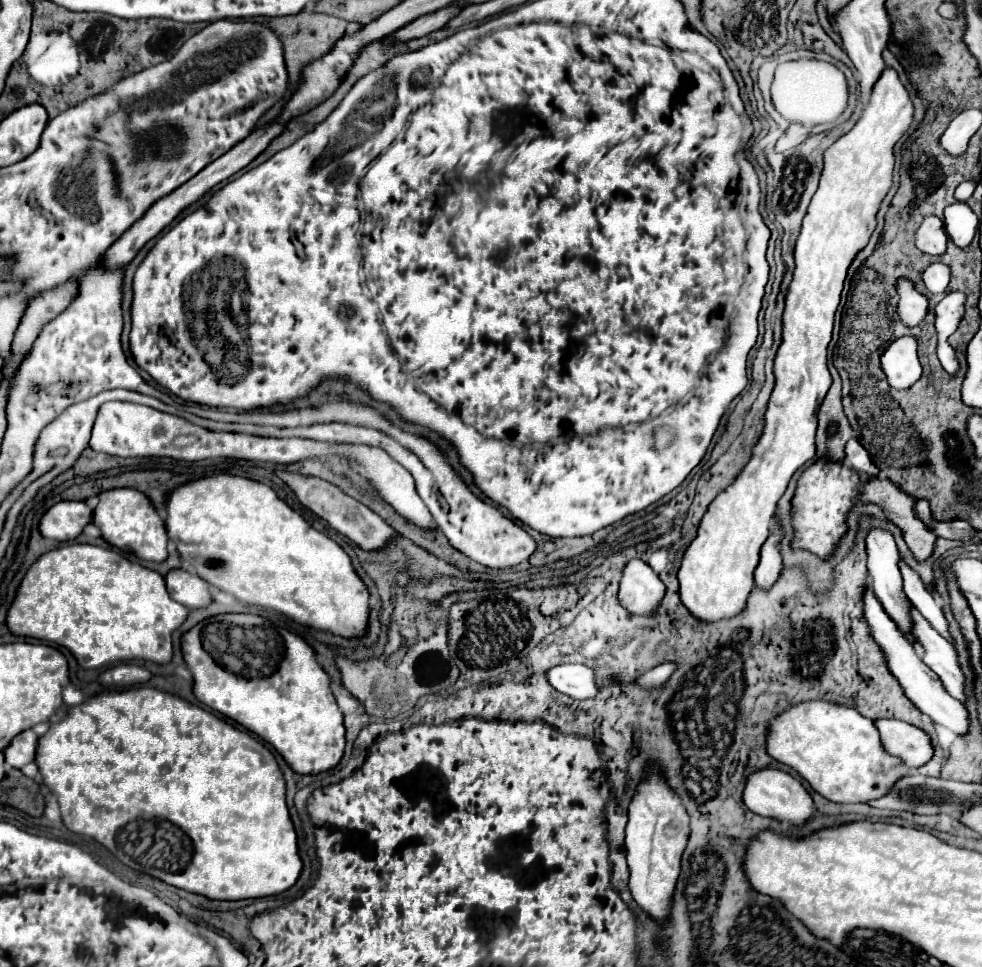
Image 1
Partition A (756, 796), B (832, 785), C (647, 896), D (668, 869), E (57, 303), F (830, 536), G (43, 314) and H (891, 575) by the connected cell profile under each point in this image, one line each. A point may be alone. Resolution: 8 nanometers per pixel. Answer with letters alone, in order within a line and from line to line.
A
B
C D
E G
F
H

